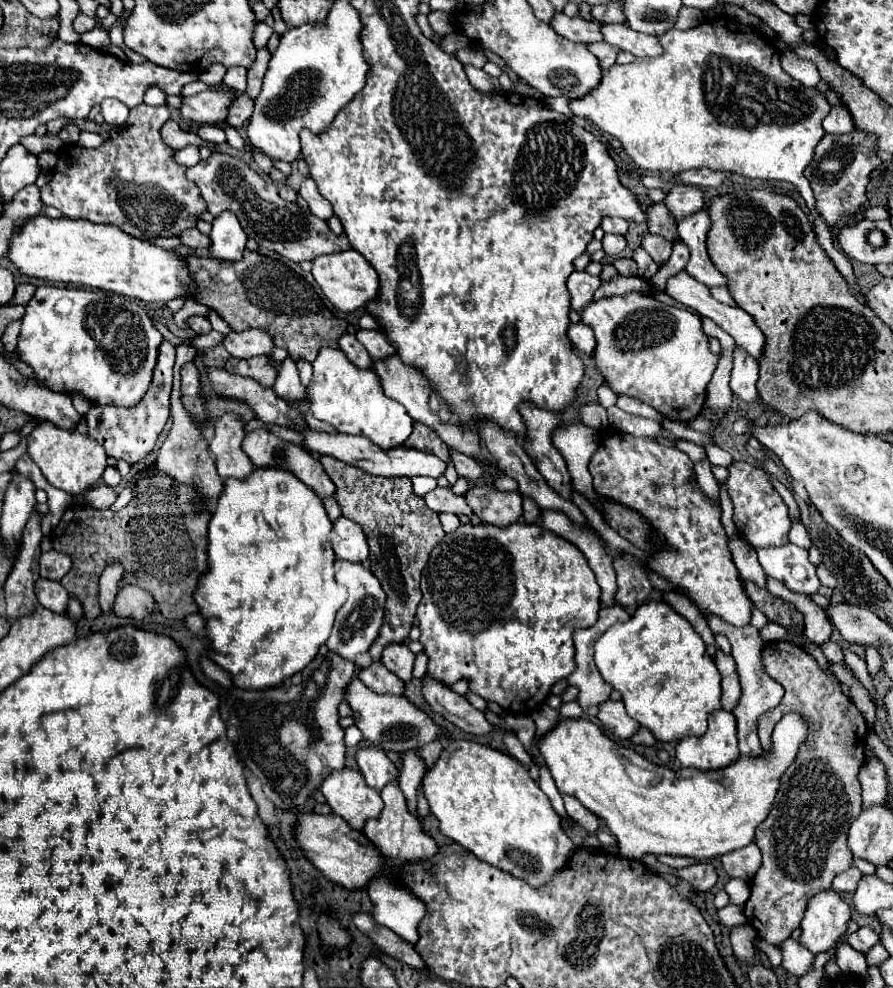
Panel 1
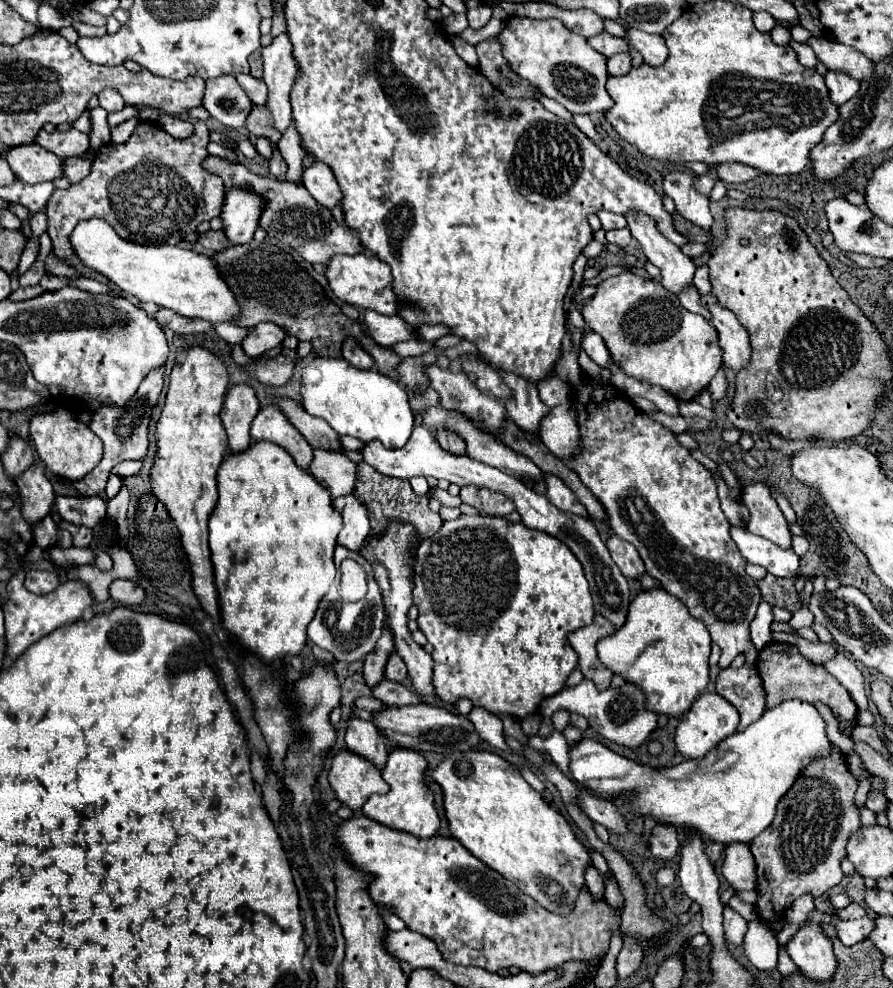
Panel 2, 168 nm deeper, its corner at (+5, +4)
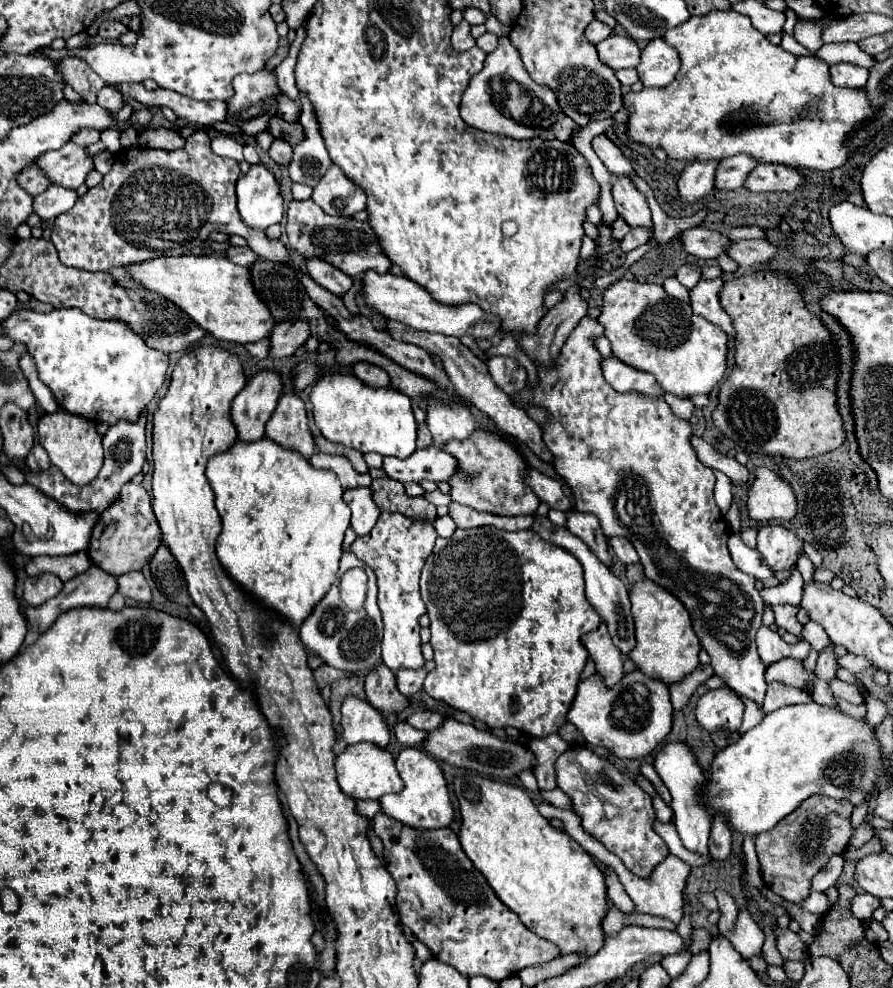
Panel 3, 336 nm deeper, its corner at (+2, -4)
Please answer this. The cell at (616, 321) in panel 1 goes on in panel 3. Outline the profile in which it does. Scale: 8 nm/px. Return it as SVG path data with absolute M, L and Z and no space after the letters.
M633 280L615 282L605 290L603 314L599 316L599 322L605 326L605 336L611 342L615 358L637 370L653 374L659 386L675 396L691 398L695 394L709 394L727 370L727 334L701 316L695 316L689 304L669 298L669 294L657 284L637 284Z

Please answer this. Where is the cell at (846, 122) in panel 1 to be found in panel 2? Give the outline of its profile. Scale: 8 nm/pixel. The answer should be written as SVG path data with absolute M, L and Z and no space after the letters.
M828 72L824 76L824 80L826 80L826 86L830 90L832 104L838 104L838 106L848 102L858 92L858 88L860 88L858 80L850 78L850 76L842 74L842 72Z

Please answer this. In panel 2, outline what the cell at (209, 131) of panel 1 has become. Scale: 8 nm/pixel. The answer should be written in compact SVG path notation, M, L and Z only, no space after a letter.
M162 114L158 118L158 126L162 130L166 130L168 134L172 134L174 138L188 138L188 136L192 136L192 130L194 130L192 122L182 120L178 116L170 116L170 114Z

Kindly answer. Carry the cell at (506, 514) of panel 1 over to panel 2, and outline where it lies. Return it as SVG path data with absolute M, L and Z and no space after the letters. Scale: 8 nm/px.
M464 486L460 490L460 500L472 508L476 508L480 514L488 516L508 516L514 512L512 500L508 500L504 494L492 492L488 488L474 488L474 486Z

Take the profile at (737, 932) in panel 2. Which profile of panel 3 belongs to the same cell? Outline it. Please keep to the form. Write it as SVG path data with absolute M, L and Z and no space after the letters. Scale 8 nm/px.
M715 890L715 898L719 902L719 910L721 910L721 920L719 920L719 932L725 934L727 930L731 930L735 926L735 918L737 918L737 904L735 900L725 892L725 890Z

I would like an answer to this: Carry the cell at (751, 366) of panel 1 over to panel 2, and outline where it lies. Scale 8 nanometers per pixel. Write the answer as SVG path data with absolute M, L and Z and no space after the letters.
M702 296L702 304L712 312L712 326L718 330L720 348L724 352L724 366L734 372L744 370L750 364L752 348L748 344L748 332L742 328L734 312L716 304L714 296Z

